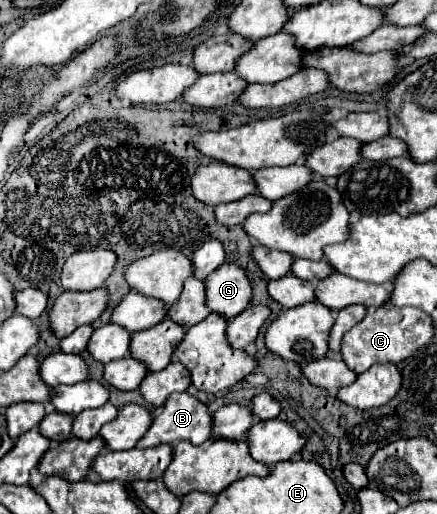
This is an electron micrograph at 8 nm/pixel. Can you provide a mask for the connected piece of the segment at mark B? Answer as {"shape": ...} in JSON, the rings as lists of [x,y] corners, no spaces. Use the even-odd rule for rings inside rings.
{"shape":[[[171,393],[163,403],[163,407],[157,411],[151,427],[141,437],[137,447],[147,449],[161,443],[173,443],[173,441],[189,441],[193,445],[201,445],[209,437],[211,437],[211,411],[207,409],[207,405],[191,397],[189,393]]]}

